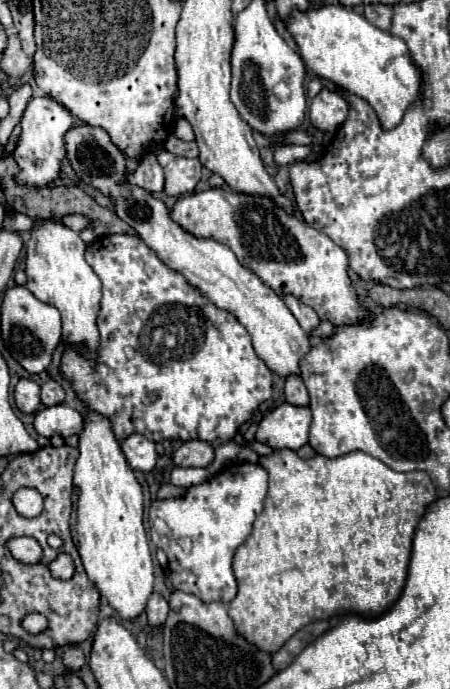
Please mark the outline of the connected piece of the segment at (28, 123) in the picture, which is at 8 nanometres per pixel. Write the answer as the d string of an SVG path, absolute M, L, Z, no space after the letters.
M36 96L28 102L22 116L22 136L14 150L14 160L18 164L18 174L14 176L16 184L26 188L52 186L62 176L62 160L66 158L66 134L76 128L76 118L56 100L48 96Z

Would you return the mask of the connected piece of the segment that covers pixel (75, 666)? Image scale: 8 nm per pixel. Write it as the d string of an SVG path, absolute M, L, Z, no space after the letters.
M66 646L64 648L64 664L70 670L80 670L86 664L84 652L80 650L80 646Z

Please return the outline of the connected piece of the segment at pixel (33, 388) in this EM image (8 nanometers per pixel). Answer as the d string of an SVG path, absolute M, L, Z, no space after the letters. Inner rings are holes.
M20 378L20 382L14 388L14 402L16 408L24 414L36 412L36 408L40 406L40 386L34 380Z

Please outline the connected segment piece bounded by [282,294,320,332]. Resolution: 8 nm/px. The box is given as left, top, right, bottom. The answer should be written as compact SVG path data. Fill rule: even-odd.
M286 294L286 296L282 296L282 300L284 300L284 304L288 306L288 310L294 314L294 318L298 320L298 324L300 324L306 332L310 332L312 328L316 328L316 326L320 324L318 314L316 314L310 306L306 306L304 302L300 302L296 296Z

